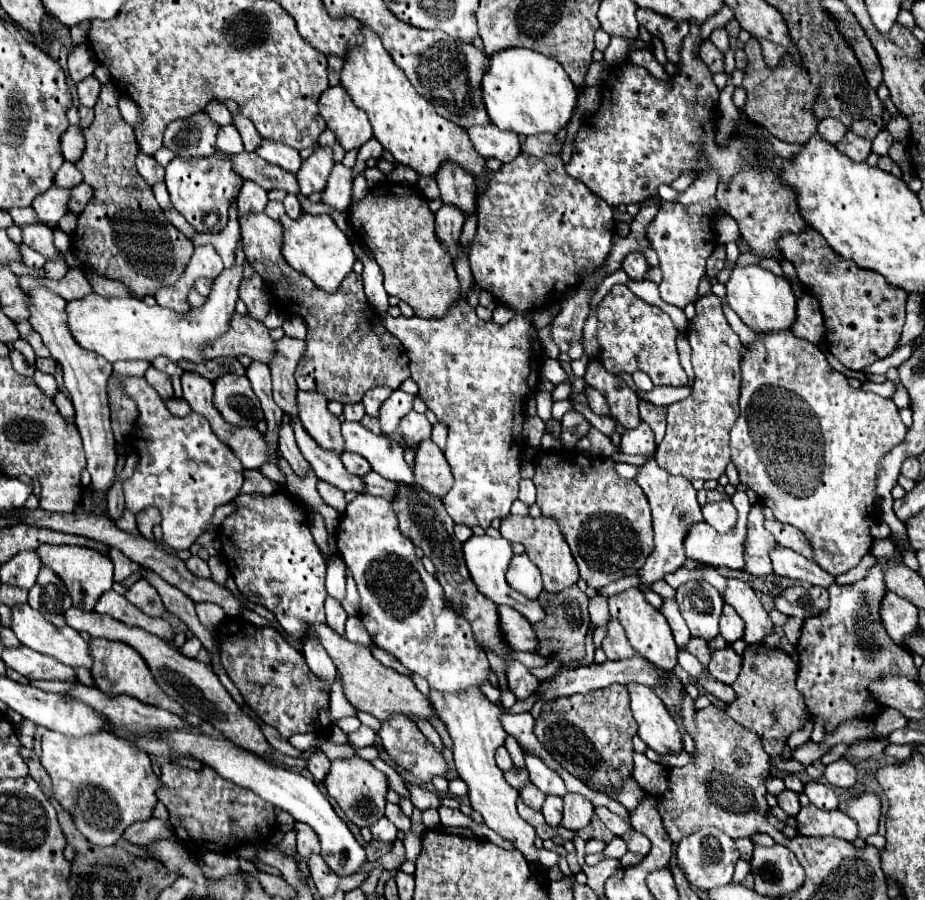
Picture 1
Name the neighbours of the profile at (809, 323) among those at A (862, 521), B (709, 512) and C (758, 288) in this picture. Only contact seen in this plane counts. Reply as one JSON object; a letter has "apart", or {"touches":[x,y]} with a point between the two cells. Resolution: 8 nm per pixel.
{"A":{"touches":[803,339]},"B":"apart","C":{"touches":[795,314]}}

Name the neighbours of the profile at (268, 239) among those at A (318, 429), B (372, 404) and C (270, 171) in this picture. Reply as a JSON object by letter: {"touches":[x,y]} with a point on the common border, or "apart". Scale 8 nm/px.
{"A":{"touches":[315,392]},"B":{"touches":[375,387]},"C":"apart"}

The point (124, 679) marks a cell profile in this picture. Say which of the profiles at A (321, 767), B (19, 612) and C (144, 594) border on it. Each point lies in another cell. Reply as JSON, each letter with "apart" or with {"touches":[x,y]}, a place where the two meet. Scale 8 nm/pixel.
{"A":"apart","B":{"touches":[90,656]},"C":"apart"}

